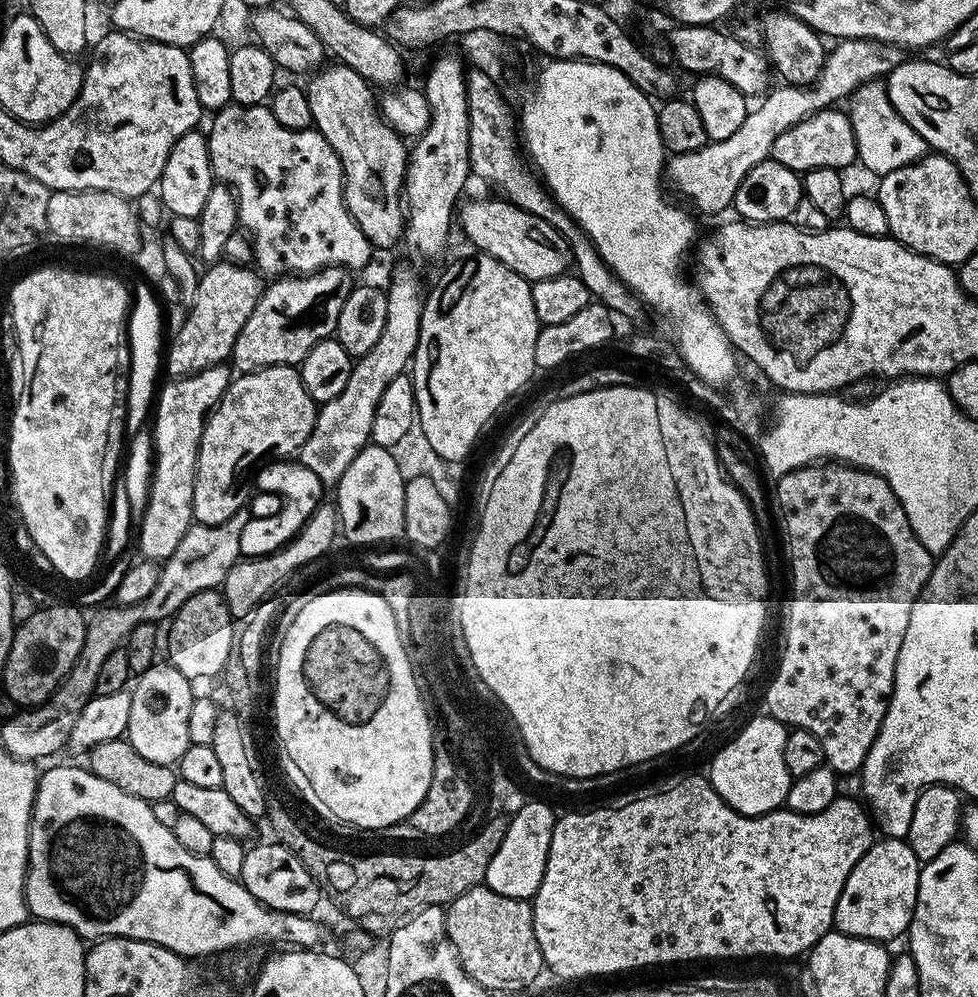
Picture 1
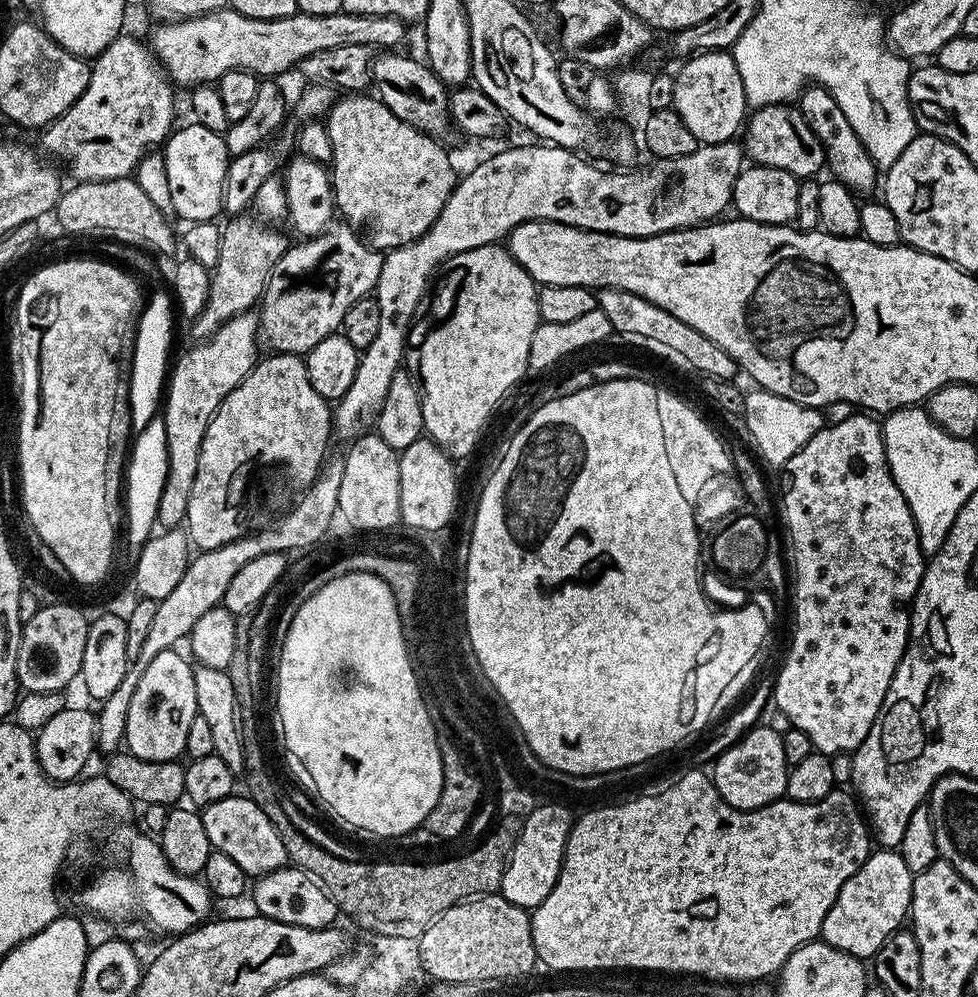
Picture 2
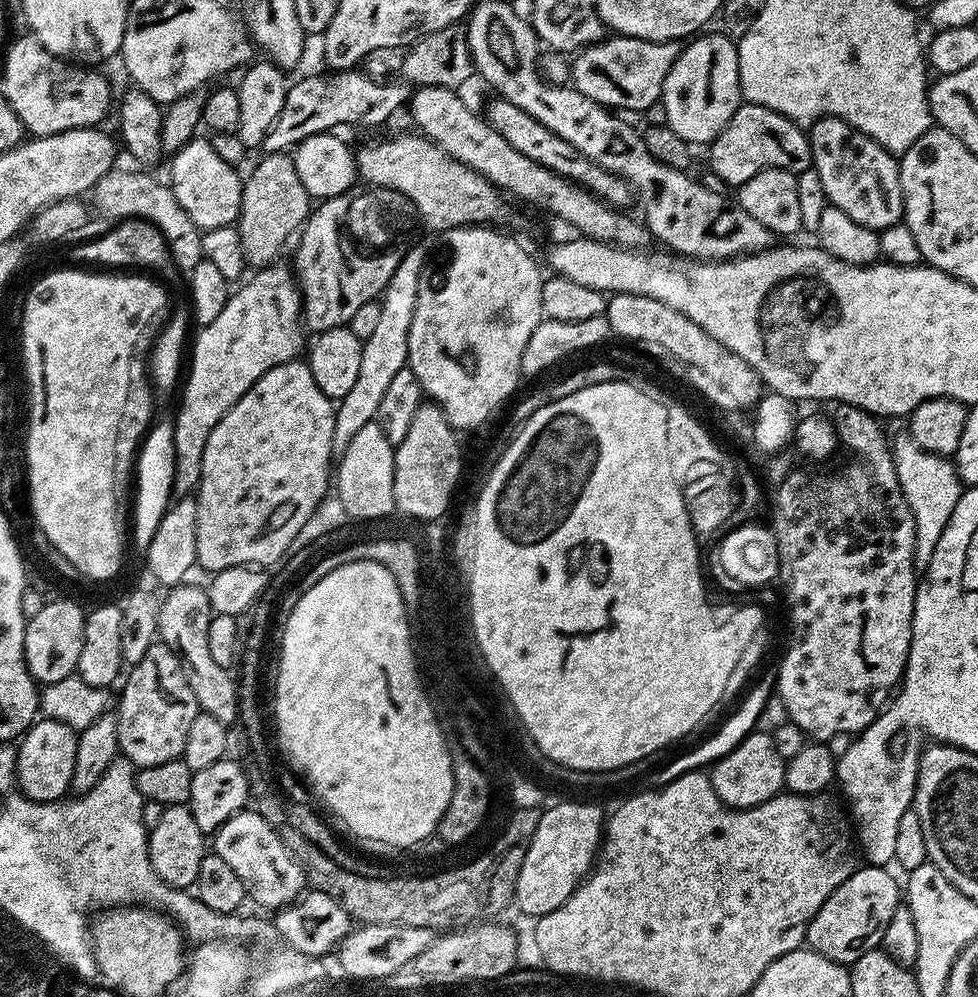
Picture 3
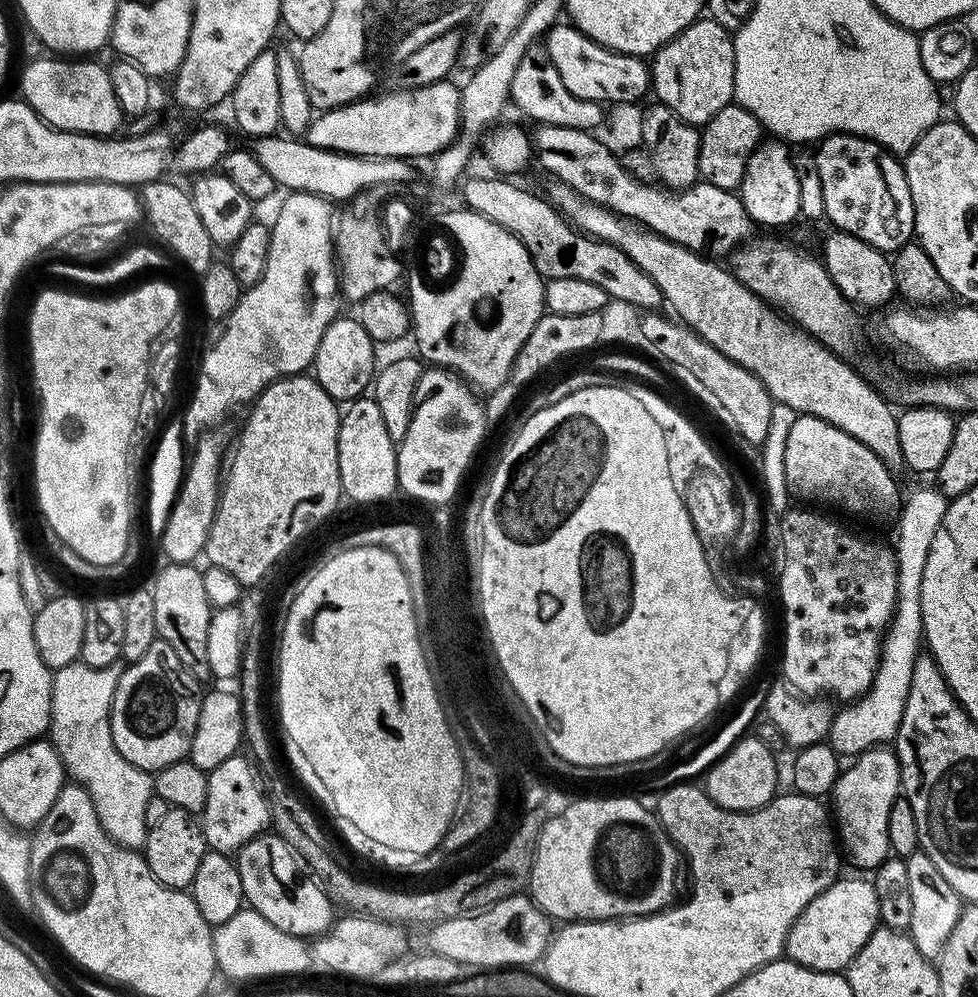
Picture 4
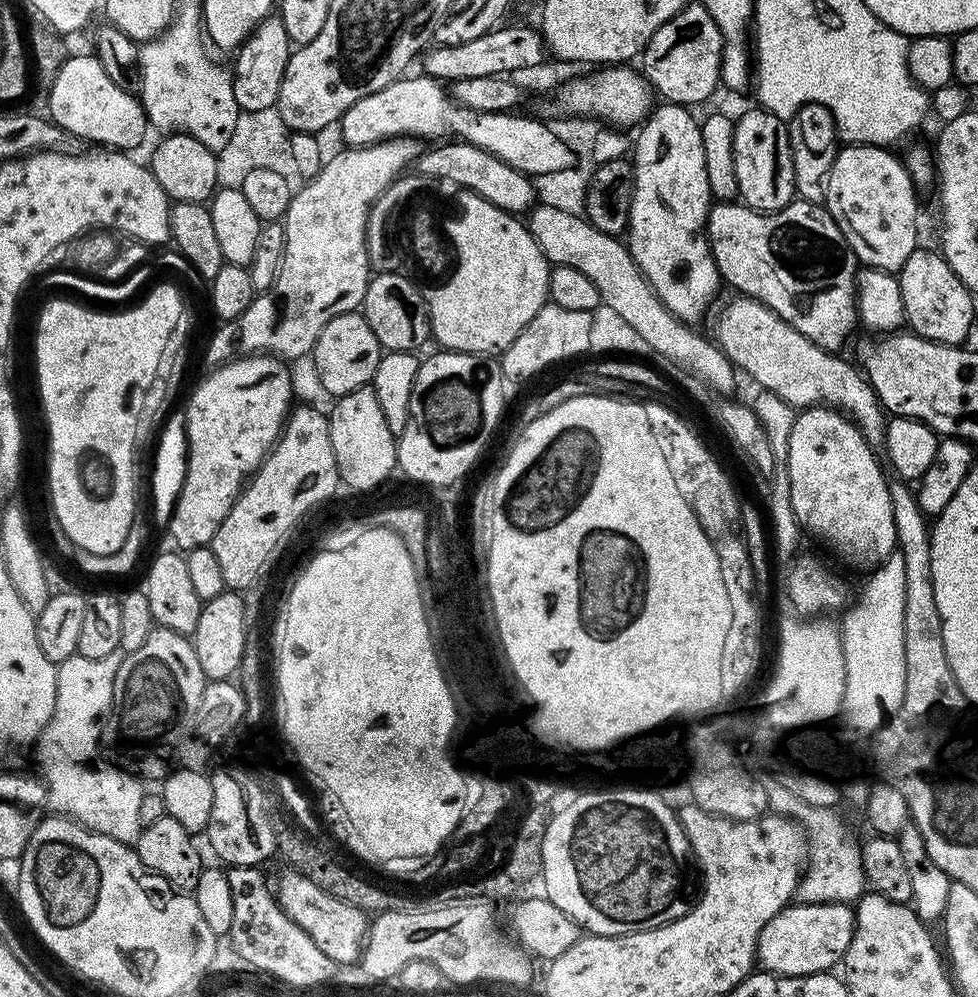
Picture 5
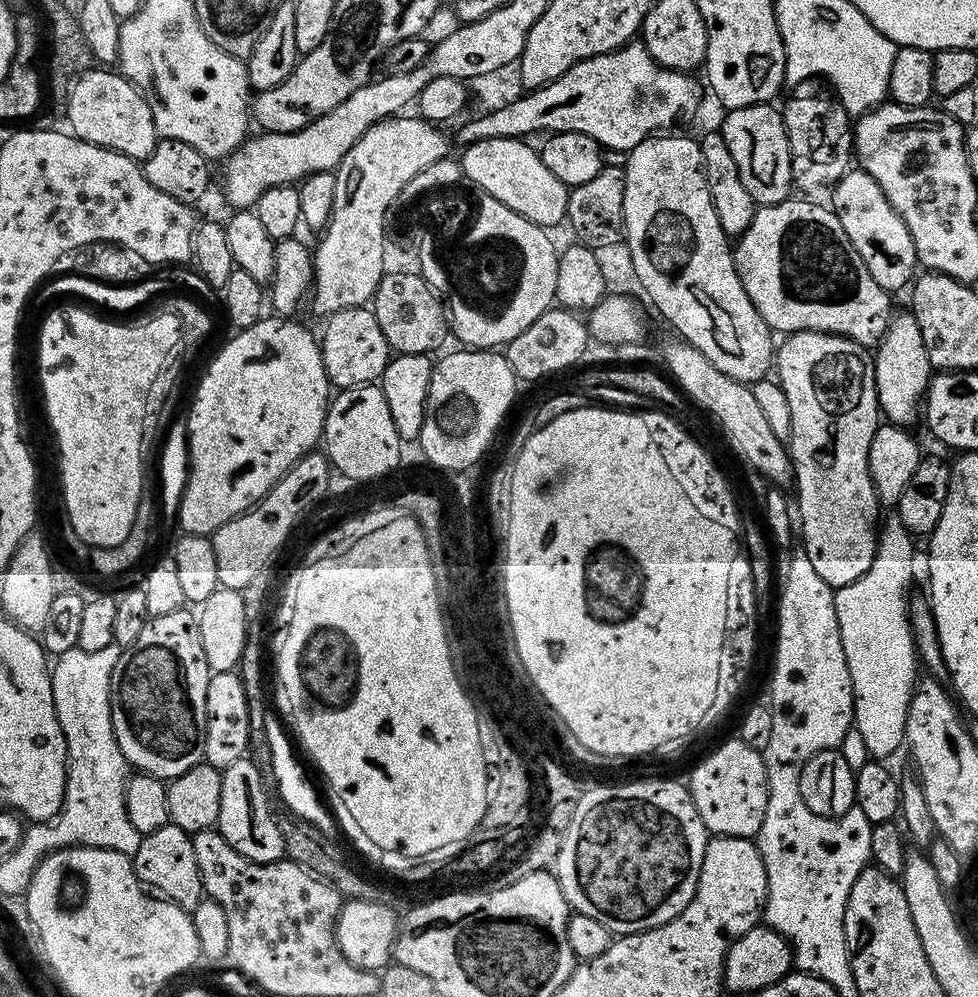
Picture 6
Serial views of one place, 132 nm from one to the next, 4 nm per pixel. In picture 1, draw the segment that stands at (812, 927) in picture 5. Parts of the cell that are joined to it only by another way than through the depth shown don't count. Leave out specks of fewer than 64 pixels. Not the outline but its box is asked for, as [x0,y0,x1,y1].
[832,839,922,942]

